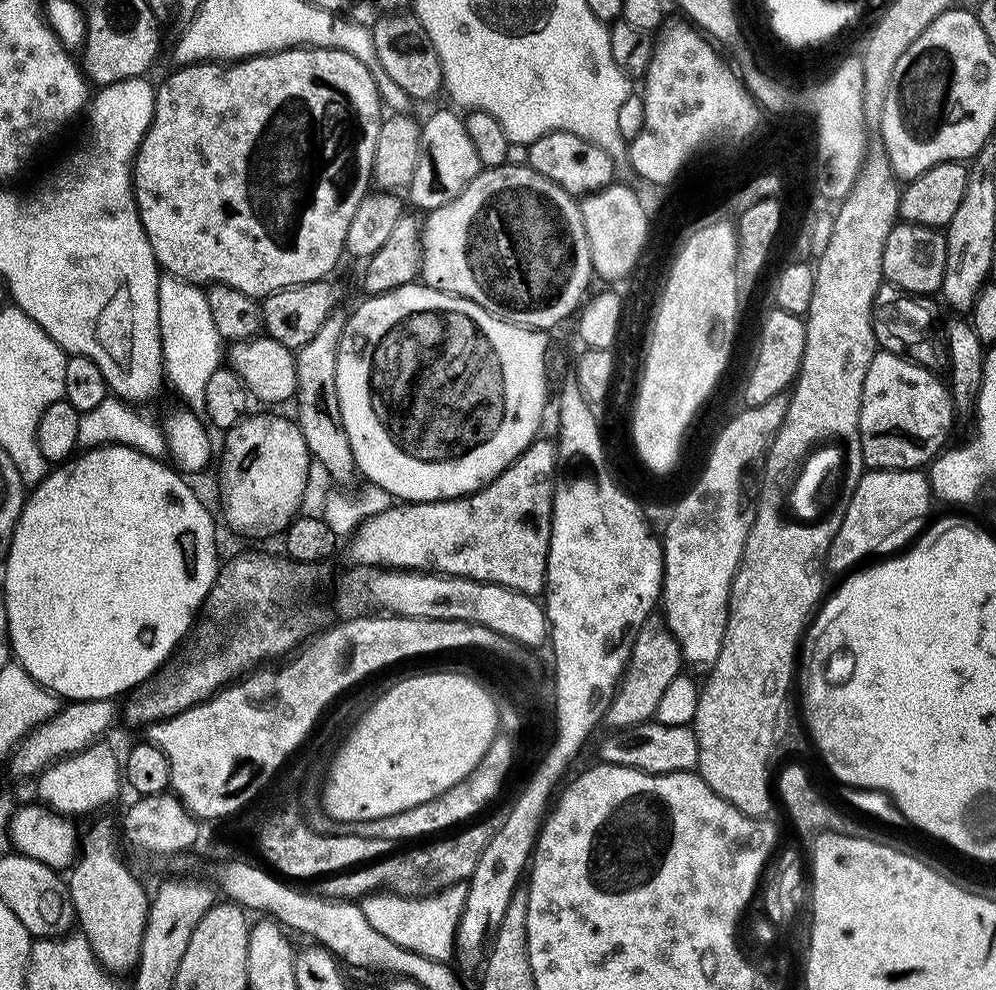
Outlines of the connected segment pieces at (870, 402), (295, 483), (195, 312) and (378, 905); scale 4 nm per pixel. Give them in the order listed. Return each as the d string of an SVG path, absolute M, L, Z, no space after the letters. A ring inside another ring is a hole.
M877 351L870 370L866 370L860 407L860 441L869 469L920 470L931 464L949 443L954 419L952 395L949 385L936 376L939 375L933 369L923 368L913 360Z
M249 414L243 420L239 420L232 428L227 429L224 440L224 453L219 453L218 464L220 460L220 504L224 507L224 520L240 536L249 536L252 540L264 540L267 536L279 537L284 529L296 519L300 512L300 503L303 498L303 491L306 487L307 468L310 461L306 438L302 438L302 430L295 419L284 416L255 416Z
M161 275L158 282L158 326L167 383L170 388L172 384L189 409L203 409L206 381L222 366L222 341L218 330L214 330L207 291L201 285L180 280L177 276Z
M467 883L455 884L443 888L432 896L398 896L391 892L379 891L359 901L362 914L366 914L366 922L378 930L378 934L386 934L390 942L398 942L406 950L412 950L430 960L453 959L456 927L460 915L463 914L467 900Z

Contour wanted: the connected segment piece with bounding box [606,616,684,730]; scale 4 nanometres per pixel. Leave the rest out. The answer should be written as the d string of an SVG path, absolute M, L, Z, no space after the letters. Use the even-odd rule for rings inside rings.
M649 617L635 636L627 669L624 671L615 698L608 707L606 724L609 724L609 729L632 728L634 725L651 721L655 717L663 691L670 686L674 678L681 675L683 666L680 647L672 632L667 628L667 624L661 617Z

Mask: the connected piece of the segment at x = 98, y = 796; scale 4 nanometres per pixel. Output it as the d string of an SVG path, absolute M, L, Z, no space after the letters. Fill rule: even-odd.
M97 742L86 750L82 750L73 756L65 756L63 760L58 760L44 769L39 776L35 777L36 792L39 803L49 807L53 812L58 812L62 816L77 818L84 816L87 812L96 812L99 808L104 808L120 792L122 788L122 760L112 748L107 748L107 743Z

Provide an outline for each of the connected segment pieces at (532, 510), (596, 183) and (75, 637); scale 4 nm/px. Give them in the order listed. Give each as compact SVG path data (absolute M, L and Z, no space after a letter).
M537 438L501 476L489 480L477 492L455 500L393 506L374 514L351 533L351 563L381 570L461 576L539 597L548 579L552 496L558 483L556 460L557 445Z
M551 132L528 145L527 165L542 174L542 178L550 178L554 186L562 186L562 190L577 198L589 196L591 192L600 192L617 179L617 161L606 154L602 146L594 146L594 142L569 132Z
M105 444L103 448L89 448L81 451L79 454L73 455L64 461L63 464L53 467L49 471L48 477L42 483L35 485L31 489L30 495L24 501L24 509L20 515L20 520L16 524L16 529L12 535L10 542L10 550L8 551L8 559L3 561L4 568L4 592L2 598L6 602L6 614L8 615L8 638L10 641L10 652L17 664L20 664L28 672L30 678L34 679L44 688L55 693L56 696L63 698L65 701L73 700L110 700L119 697L119 692L124 692L127 688L135 689L137 686L143 685L147 676L152 676L160 668L160 663L175 650L180 644L180 639L187 634L192 628L192 619L204 607L204 601L208 599L208 591L214 586L216 581L216 573L218 571L218 559L216 560L216 524L212 521L212 516L208 513L208 508L202 501L196 497L196 492L187 484L185 477L181 475L175 467L164 465L163 459L147 456L133 448L127 448L121 444Z

